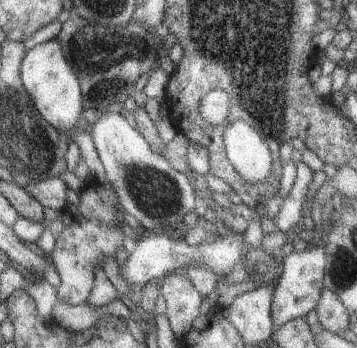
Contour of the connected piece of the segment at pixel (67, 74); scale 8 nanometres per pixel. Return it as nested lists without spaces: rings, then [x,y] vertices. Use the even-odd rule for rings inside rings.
[[[57,39],[39,43],[35,47],[26,50],[21,63],[19,64],[19,79],[23,89],[28,93],[33,107],[39,113],[39,117],[59,133],[67,135],[73,130],[73,125],[82,116],[83,99],[81,86],[76,75],[64,59]]]

